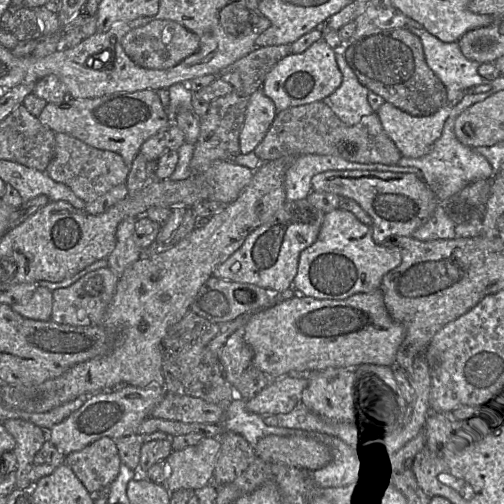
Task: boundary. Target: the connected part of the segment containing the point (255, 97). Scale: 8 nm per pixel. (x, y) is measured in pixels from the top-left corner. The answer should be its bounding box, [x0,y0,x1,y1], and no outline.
[239,88,277,154]

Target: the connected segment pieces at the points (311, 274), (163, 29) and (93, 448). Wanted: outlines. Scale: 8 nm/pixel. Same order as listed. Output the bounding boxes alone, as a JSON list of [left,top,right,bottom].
[[292,208,402,300],[121,20,199,70],[64,437,121,495]]

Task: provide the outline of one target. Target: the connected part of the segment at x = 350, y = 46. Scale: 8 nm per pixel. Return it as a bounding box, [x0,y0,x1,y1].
[342,28,448,116]

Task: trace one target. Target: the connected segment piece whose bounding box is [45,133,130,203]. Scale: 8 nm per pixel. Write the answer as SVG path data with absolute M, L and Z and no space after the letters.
M55 133L54 155L45 173L54 181L68 186L85 203L89 203L113 187L125 183L129 170L130 167L116 152L94 148L65 133Z

